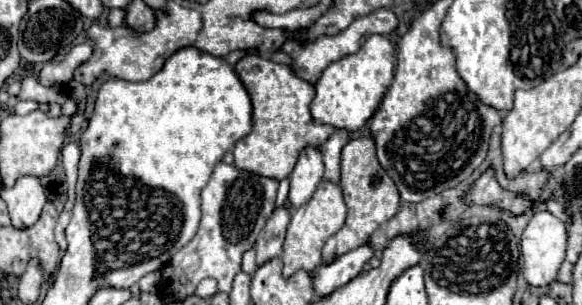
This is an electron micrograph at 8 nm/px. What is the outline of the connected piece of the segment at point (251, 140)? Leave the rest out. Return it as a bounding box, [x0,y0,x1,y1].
[235,53,333,181]

